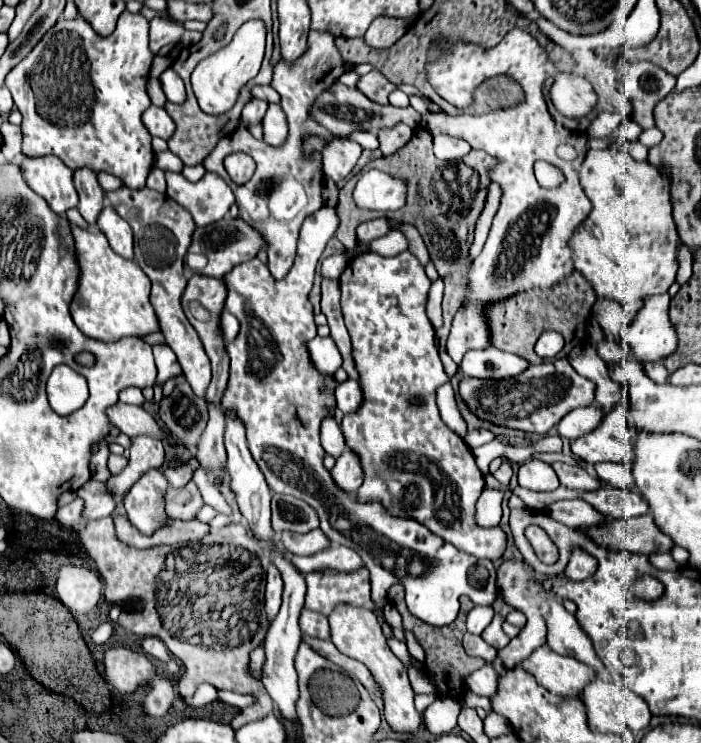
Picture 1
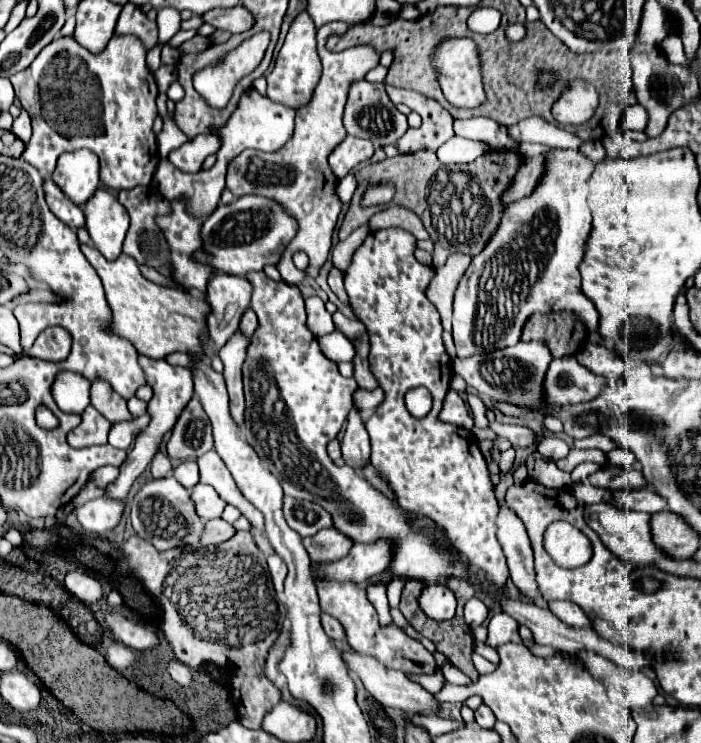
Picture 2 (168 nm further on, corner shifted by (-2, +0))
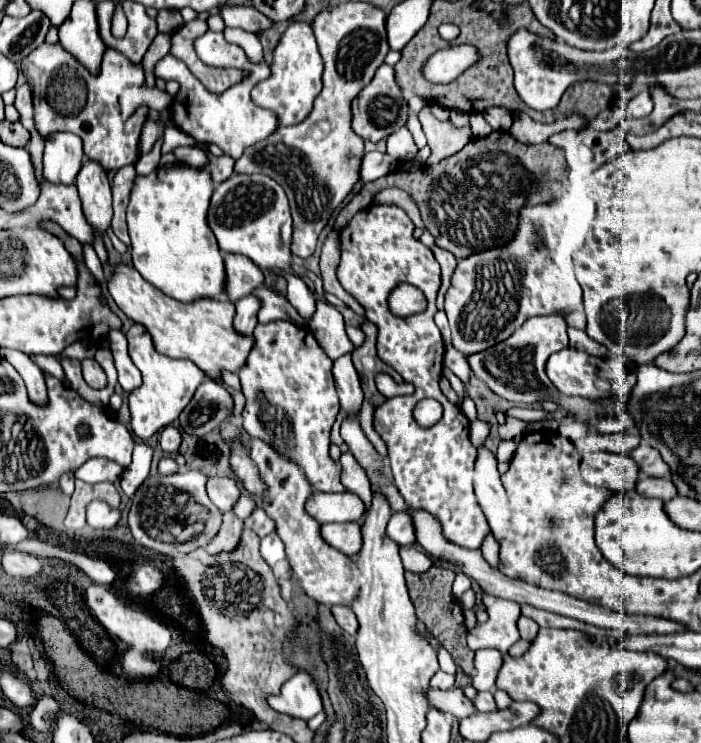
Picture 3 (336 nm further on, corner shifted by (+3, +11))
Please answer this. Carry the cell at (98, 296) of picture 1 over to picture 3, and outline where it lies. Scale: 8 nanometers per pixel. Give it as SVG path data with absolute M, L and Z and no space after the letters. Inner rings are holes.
M116 266L108 282L108 290L128 318L148 328L160 354L170 358L188 358L214 380L220 380L224 370L238 372L254 348L254 336L240 334L232 326L236 308L230 300L198 300L198 304L178 304L178 300L170 300L168 296L162 296L158 288L146 284L146 280L142 280L142 276L138 276L138 272L130 266Z

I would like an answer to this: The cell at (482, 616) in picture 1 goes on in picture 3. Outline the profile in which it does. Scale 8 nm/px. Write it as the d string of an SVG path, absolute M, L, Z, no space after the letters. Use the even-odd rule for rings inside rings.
M458 572L458 574L456 574L456 580L454 580L454 594L456 594L456 598L458 598L462 592L466 592L470 586L472 586L472 580L470 580L466 574Z

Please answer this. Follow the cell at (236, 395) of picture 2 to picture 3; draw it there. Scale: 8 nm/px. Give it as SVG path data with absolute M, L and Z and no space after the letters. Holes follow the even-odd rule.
M250 294L246 298L236 300L236 318L234 318L234 328L238 328L238 332L252 332L254 326L258 324L256 314L260 310L260 300Z

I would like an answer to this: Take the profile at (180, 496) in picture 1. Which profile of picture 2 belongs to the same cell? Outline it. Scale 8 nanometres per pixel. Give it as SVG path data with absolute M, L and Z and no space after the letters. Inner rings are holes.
M197 483L191 489L191 501L195 503L195 513L203 521L219 517L223 507L227 505L227 503L223 503L223 499L219 499L219 495L215 493L215 489L211 485L203 485L203 483Z

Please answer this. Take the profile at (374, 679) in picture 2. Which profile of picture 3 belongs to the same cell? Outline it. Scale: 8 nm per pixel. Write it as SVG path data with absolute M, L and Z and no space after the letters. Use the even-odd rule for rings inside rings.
M452 688L452 690L430 690L428 692L428 702L442 708L446 718L451 722L451 716L457 719L466 718L476 714L476 708L472 700L468 700L462 692L462 688Z

